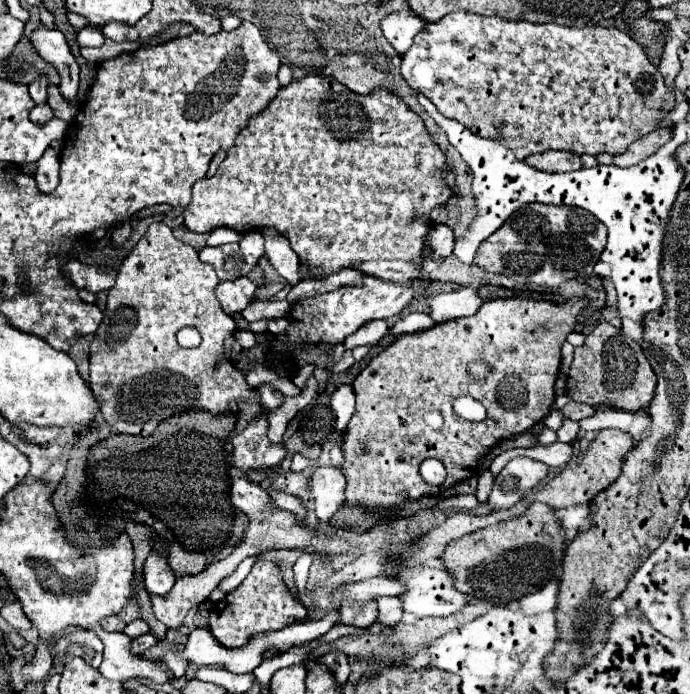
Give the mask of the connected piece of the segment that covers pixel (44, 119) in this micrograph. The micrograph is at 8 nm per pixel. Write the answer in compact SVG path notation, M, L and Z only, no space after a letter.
M35 106L31 110L31 122L39 124L39 126L47 124L51 118L53 118L53 110L49 106Z

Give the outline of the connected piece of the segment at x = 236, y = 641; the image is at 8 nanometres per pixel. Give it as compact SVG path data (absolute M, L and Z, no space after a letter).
M257 560L249 576L241 582L241 586L237 586L213 606L209 614L209 630L223 646L237 648L243 646L253 634L285 628L293 620L301 620L305 616L307 608L287 590L279 566L275 562Z

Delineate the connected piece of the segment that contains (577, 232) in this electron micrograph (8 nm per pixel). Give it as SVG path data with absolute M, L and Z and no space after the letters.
M525 204L525 208L519 208L497 232L481 242L473 264L485 272L503 274L519 284L537 284L547 288L557 288L571 278L591 274L607 244L607 228L593 214L585 214L581 208L577 210L585 222L573 226L573 222L567 222L571 212L575 212L573 206Z

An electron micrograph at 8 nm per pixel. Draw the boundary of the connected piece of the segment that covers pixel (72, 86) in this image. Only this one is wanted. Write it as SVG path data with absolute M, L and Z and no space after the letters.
M37 28L31 34L31 42L37 48L37 52L59 70L61 94L69 100L77 98L79 64L77 64L75 56L71 54L71 48L69 48L67 40L59 40L59 30Z

